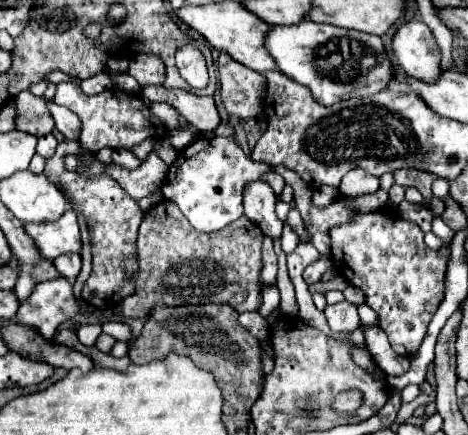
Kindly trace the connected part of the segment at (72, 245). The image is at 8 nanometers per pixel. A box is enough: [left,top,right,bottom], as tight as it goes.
[24,209,80,259]

